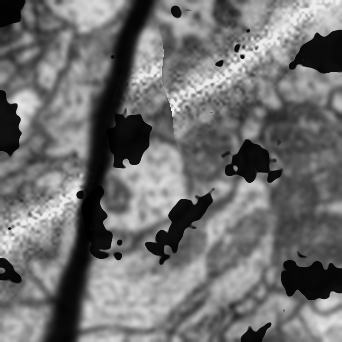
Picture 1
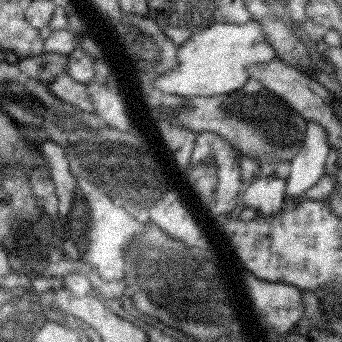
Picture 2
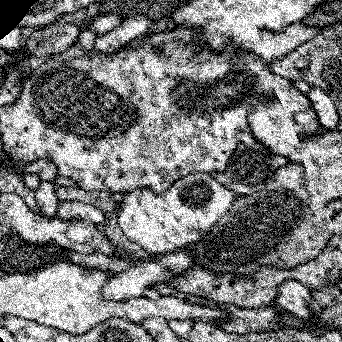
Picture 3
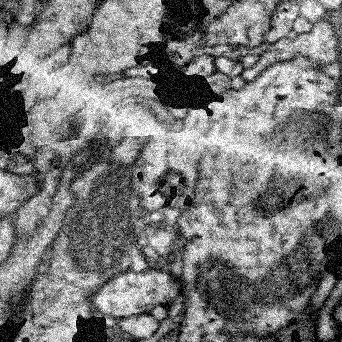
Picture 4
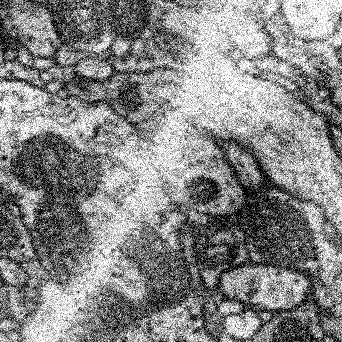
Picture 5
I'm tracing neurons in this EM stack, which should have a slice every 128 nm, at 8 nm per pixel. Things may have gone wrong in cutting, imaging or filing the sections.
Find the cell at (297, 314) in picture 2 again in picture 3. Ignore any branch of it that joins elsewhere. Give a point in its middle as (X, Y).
(284, 129)

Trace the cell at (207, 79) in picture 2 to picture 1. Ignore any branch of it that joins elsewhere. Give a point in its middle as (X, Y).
(84, 1)

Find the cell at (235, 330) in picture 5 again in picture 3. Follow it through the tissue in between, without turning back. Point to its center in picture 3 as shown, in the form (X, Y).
(329, 120)

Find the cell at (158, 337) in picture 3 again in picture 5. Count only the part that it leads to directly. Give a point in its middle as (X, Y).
(270, 8)

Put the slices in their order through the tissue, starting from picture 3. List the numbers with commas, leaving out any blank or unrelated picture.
3, 4, 5, 1, 2

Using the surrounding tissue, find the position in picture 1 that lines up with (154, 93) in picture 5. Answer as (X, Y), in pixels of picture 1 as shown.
(212, 182)

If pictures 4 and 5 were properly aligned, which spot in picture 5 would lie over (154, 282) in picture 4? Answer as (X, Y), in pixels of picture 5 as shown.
(229, 281)

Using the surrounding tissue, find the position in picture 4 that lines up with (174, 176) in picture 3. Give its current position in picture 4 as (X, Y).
(206, 179)

